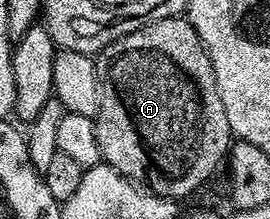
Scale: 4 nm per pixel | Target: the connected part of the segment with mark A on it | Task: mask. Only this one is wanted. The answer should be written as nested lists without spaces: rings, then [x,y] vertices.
[[[178,16],[176,18],[155,20],[135,32],[115,40],[106,50],[96,55],[95,65],[97,67],[97,80],[101,87],[101,95],[99,96],[97,117],[93,119],[93,123],[95,124],[95,140],[99,140],[101,162],[106,166],[115,168],[130,182],[148,188],[161,198],[182,200],[181,198],[187,197],[188,194],[195,193],[216,172],[217,165],[220,162],[222,165],[226,161],[231,145],[231,135],[227,124],[227,112],[223,109],[223,96],[219,96],[219,88],[215,80],[215,72],[211,68],[211,60],[207,56],[205,46],[199,40],[199,36],[189,22],[188,17]]]

